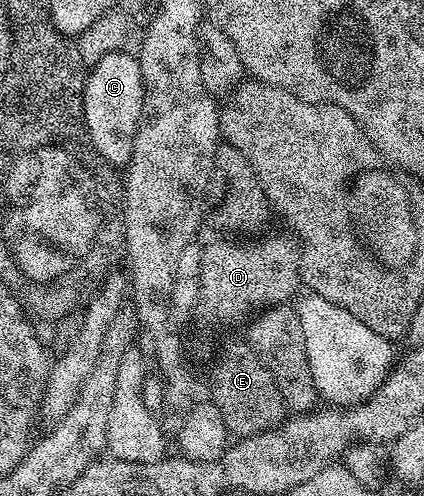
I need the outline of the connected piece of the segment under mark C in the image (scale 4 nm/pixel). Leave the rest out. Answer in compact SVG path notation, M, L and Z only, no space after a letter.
M127 50L105 54L101 62L90 65L82 88L83 117L91 145L114 166L126 166L131 161L133 142L143 119L145 93L138 55L130 56Z

